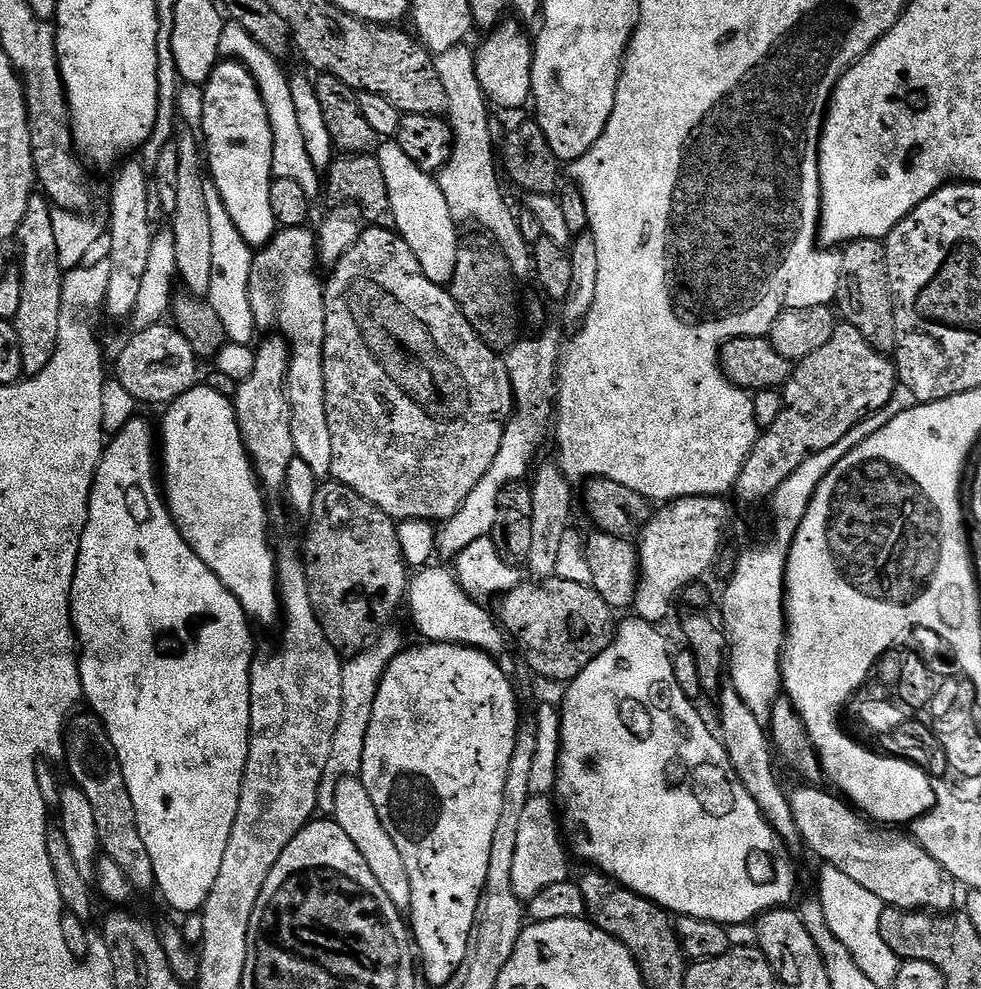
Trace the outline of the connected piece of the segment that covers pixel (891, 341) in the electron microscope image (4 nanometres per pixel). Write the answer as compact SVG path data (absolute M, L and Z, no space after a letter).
M853 240L843 249L840 261L840 289L835 298L843 323L854 326L874 350L885 354L896 351L896 319L892 301L892 283L888 277L888 263L884 244L878 240Z

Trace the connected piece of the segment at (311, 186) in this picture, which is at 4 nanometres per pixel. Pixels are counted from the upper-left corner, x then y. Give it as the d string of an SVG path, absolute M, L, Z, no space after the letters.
M232 34L225 35L222 52L229 61L244 65L262 94L262 102L266 106L266 114L270 118L270 126L274 134L273 177L278 180L290 178L290 182L298 182L298 186L302 186L302 190L309 198L316 198L319 192L321 195L322 176L306 154L305 139L302 138L301 127L298 126L297 111L291 94L290 76L288 72L284 73L284 68L280 65L283 63L266 50L253 47L251 43L244 42L240 48L239 42L232 37Z

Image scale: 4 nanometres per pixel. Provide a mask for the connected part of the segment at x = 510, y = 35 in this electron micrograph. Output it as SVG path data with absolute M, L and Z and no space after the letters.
M505 19L487 33L475 49L478 86L482 86L489 105L496 108L520 108L532 100L532 50L534 40L527 36L515 19Z

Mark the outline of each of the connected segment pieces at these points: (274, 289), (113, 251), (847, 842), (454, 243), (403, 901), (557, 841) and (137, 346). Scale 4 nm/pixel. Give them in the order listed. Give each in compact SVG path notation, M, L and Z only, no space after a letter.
M311 227L303 228L280 228L272 237L269 244L264 245L252 257L252 269L250 270L250 310L254 310L254 322L257 329L272 328L273 333L279 334L287 341L290 349L288 357L288 401L290 402L290 414L292 415L292 433L294 434L294 450L296 460L306 462L312 473L318 478L328 478L332 474L332 463L334 462L334 446L330 446L330 422L326 418L326 382L324 381L324 290L322 280L316 277L318 269L318 236Z
M139 162L128 163L119 165L115 173L116 181L112 184L112 218L110 217L110 235L106 240L106 257L110 260L111 277L102 307L104 312L108 311L110 319L124 321L131 317L138 302L138 290L142 290L142 277L146 275L146 266L150 262L150 246L154 235L152 216L148 213L150 176L143 172L143 166Z
M820 786L800 787L804 788L791 789L788 797L790 810L794 812L794 822L798 822L803 847L808 847L820 862L842 870L842 874L847 874L853 882L866 886L870 894L879 898L881 905L890 908L948 914L955 909L952 908L955 904L957 907L957 881L942 865L934 862L926 850L922 850L915 838L908 834L903 836L900 830L875 832L871 828L873 825L839 795L816 788Z
M394 142L381 143L375 158L382 166L382 178L386 178L395 231L406 242L406 246L414 250L414 258L418 258L418 266L422 266L422 274L426 274L430 282L451 285L454 262L458 260L462 240L456 237L458 225L450 214L450 206L446 206L446 198L442 198L437 177L418 170L418 166L414 166L414 162L410 162L410 157L402 151L402 146Z
M345 778L336 785L334 810L331 815L338 826L346 830L350 842L358 846L358 854L366 858L366 866L370 866L370 874L378 878L378 886L386 890L386 898L394 902L394 906L402 914L411 909L410 874L406 874L406 862L402 862L402 854L398 854L398 846L394 846L394 838L386 834L386 826L382 826L382 818L378 818L378 810L374 810L374 802L366 786L358 778Z
M531 795L522 810L522 818L518 821L518 847L514 849L514 894L522 902L534 899L546 886L554 886L558 882L569 879L568 856L569 849L566 847L565 837L562 835L562 824L558 819L558 808L555 803L551 804L548 796Z
M161 322L129 337L128 345L121 350L120 357L116 360L114 380L134 396L137 405L167 406L191 388L197 387L198 358L194 350L190 350L190 342L186 342L186 338L182 338L180 331L171 323Z

